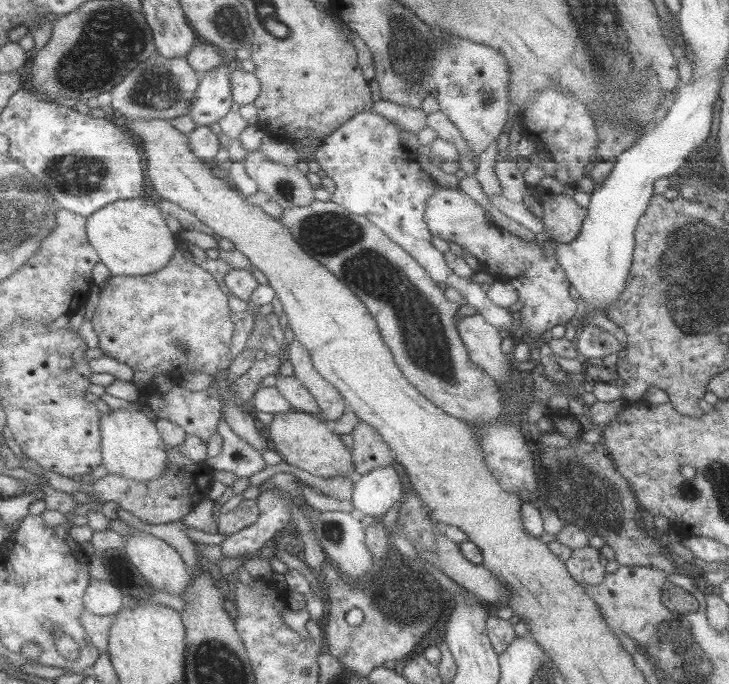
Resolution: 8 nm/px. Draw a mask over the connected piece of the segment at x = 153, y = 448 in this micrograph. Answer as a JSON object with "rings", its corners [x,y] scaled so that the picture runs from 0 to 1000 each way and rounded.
{"rings":[[[195,595],[185,596],[155,596],[140,608],[140,655],[141,655],[141,680],[147,684],[148,692],[166,693],[177,702],[188,705],[210,705],[221,699],[229,690],[232,681],[232,651],[224,645],[222,635],[218,633],[217,621],[203,611],[196,602]]]}

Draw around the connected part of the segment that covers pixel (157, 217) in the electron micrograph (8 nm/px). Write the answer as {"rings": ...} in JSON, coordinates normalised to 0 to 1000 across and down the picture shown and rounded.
{"rings":[[[199,289],[166,291],[130,310],[121,319],[121,346],[134,364],[141,386],[152,393],[155,405],[209,404],[226,392],[246,364],[246,354],[240,341],[232,336],[226,314]]]}

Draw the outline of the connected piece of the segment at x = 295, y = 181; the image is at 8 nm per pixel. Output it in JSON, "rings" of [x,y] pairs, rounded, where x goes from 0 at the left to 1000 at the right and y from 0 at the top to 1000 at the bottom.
{"rings":[[[358,219],[343,221],[333,232],[337,253],[361,279],[392,306],[432,295],[432,275],[407,243],[374,235]]]}

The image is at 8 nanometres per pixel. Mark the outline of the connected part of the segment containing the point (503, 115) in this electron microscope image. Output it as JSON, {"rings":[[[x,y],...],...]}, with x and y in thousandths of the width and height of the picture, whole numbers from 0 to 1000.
{"rings":[[[599,44],[602,58],[613,58],[613,79],[594,82],[593,117],[595,137],[601,149],[601,161],[630,189],[632,200],[641,206],[646,228],[656,231],[657,225],[687,196],[697,175],[695,145],[697,111],[695,92],[684,75],[649,63],[632,54],[616,61],[616,47]]]}

